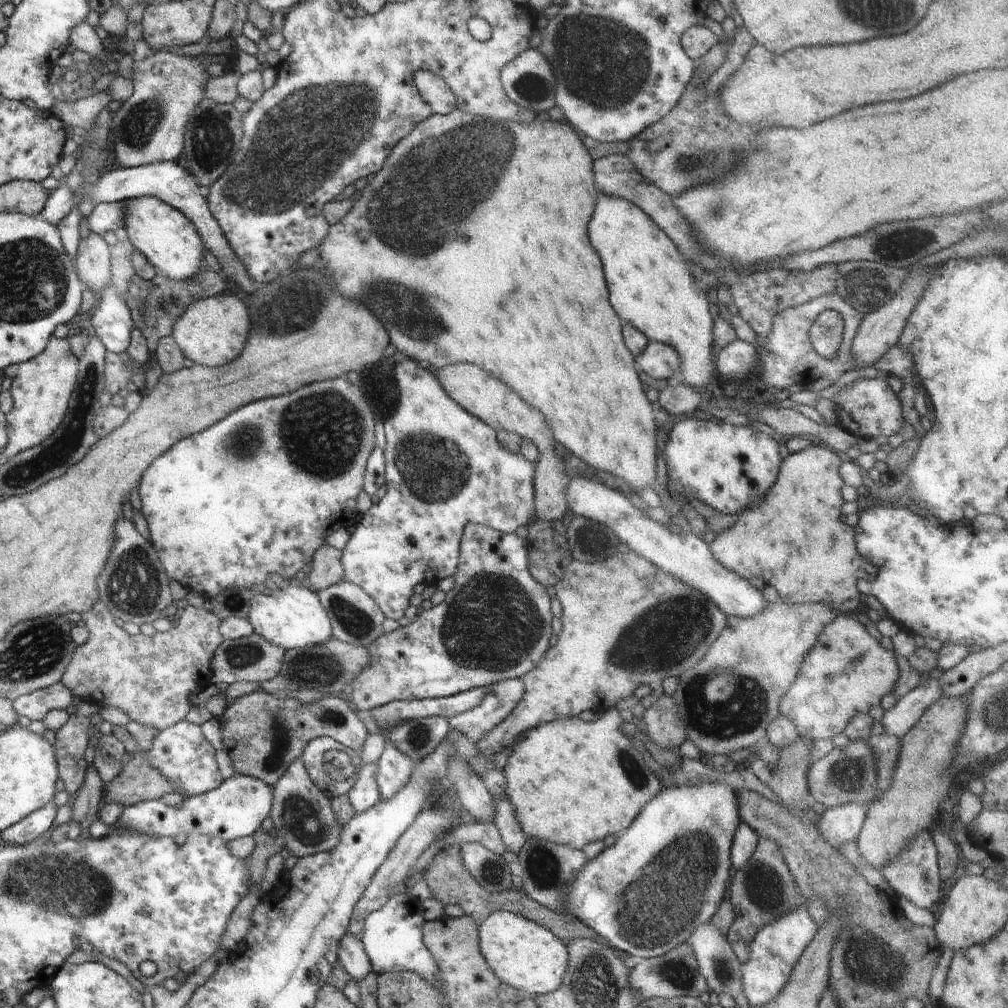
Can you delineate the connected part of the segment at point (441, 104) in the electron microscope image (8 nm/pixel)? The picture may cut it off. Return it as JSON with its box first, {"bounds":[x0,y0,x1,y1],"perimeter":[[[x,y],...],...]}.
{"bounds":[415,70,458,115],"perimeter":[[[422,70],[415,75],[415,82],[422,98],[430,104],[433,113],[446,115],[458,108],[452,90],[446,86],[442,78],[434,76],[428,70]]]}

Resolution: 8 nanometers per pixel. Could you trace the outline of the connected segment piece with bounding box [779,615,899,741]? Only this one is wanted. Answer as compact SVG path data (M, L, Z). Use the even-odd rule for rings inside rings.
M838 615L822 630L818 642L810 648L800 666L798 677L790 684L788 691L782 696L779 712L794 722L797 732L810 736L812 740L832 740L840 734L851 718L860 713L868 713L871 708L878 706L882 696L888 694L897 684L899 668L894 651L886 650L875 637L872 637L860 622Z

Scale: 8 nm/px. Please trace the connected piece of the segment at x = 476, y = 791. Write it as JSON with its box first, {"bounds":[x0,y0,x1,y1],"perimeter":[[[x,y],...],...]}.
{"bounds":[442,756,495,823],"perimeter":[[[462,756],[454,758],[448,766],[448,774],[442,780],[447,787],[450,784],[456,786],[458,798],[462,802],[464,813],[476,823],[490,823],[494,821],[495,809],[493,796],[484,786],[480,776],[472,774],[468,764]]]}

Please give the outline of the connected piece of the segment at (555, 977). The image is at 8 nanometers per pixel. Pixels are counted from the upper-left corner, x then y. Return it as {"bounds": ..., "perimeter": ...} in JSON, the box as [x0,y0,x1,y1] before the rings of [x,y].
{"bounds":[477,911,569,996],"perimeter":[[[497,911],[488,914],[480,922],[477,934],[480,953],[500,983],[530,996],[554,992],[560,988],[569,957],[566,942],[558,939],[553,931],[548,931],[546,927],[524,916]]]}

